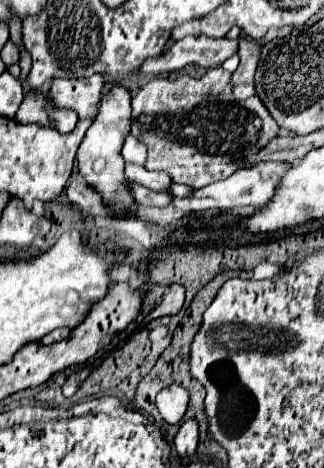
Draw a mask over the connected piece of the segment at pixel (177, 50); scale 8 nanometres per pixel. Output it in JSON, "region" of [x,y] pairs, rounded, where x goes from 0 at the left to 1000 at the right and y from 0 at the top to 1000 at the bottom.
{"region":[[[571,77],[540,90],[515,111],[472,120],[472,128],[448,128],[441,145],[429,145],[435,162],[485,162],[552,150],[577,137],[608,137],[627,145],[682,141],[701,124],[731,115],[738,85],[707,81],[645,81],[645,77]]]}

